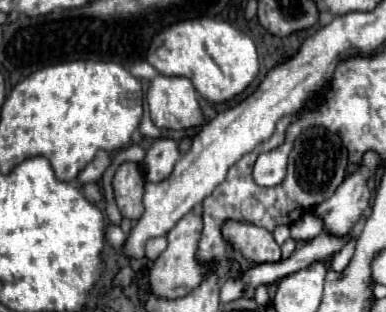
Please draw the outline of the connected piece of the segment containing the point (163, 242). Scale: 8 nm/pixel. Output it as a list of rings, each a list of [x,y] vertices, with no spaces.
[[[165,236],[151,238],[151,240],[145,244],[145,256],[151,258],[151,260],[155,260],[165,248],[167,248],[167,238],[165,238]]]

